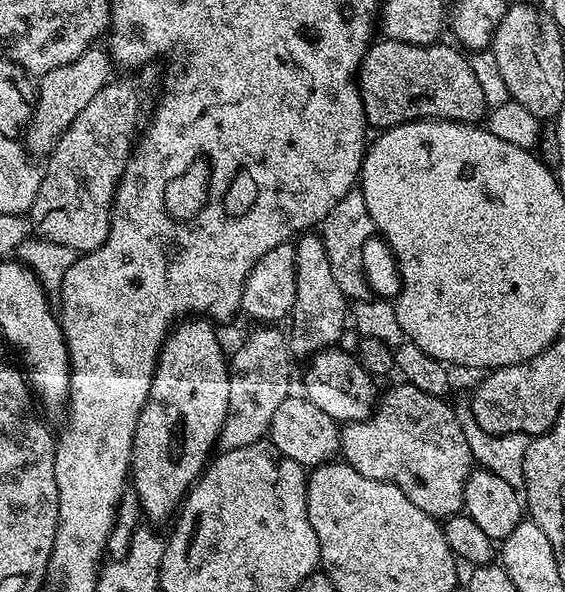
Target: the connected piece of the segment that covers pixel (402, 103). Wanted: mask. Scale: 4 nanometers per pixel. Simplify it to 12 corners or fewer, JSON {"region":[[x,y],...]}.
{"region":[[388,38],[357,75],[370,127],[467,118],[473,64]]}

